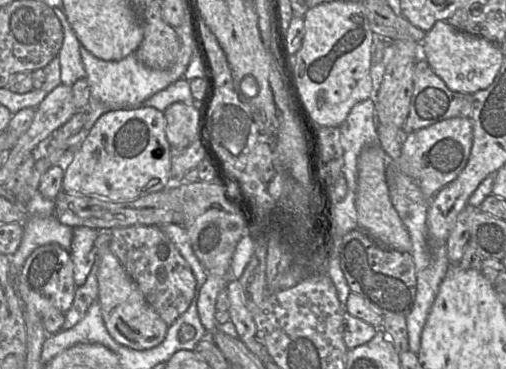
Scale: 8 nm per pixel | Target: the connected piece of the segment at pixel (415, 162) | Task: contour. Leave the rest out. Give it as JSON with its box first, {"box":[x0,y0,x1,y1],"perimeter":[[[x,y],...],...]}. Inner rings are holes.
{"box":[393,117,473,200],"perimeter":[[[455,117],[437,122],[428,127],[407,133],[402,144],[402,154],[398,162],[393,162],[420,187],[426,198],[431,200],[435,194],[452,182],[467,164],[473,140],[472,122],[467,117]]]}

